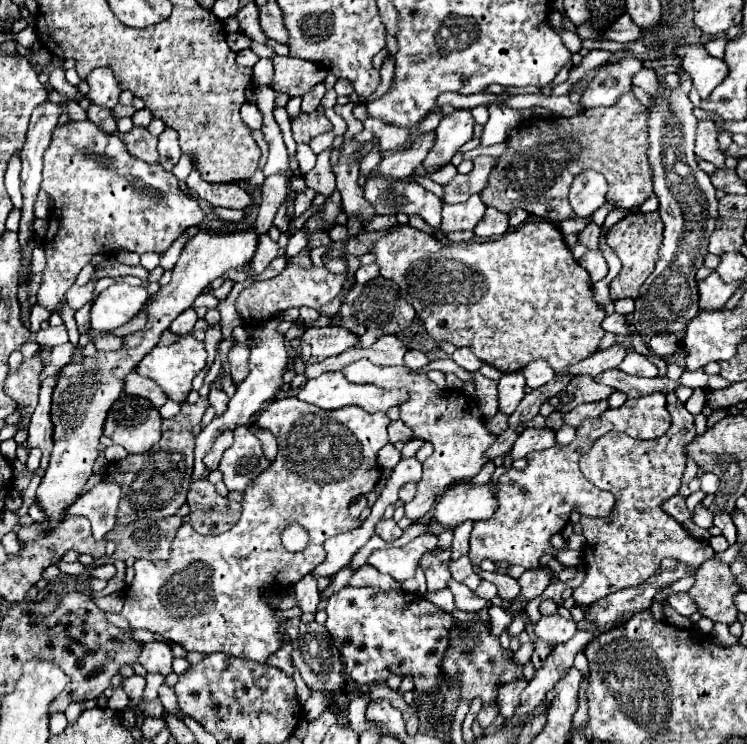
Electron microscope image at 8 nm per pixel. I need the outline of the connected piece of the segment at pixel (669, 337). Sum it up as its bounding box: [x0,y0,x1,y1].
[650,334,678,358]

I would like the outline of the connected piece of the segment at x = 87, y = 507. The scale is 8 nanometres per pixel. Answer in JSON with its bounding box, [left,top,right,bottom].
[68,484,120,541]

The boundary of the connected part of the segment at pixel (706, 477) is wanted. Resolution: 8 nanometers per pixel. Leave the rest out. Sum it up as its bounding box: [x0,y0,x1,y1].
[700,472,720,494]

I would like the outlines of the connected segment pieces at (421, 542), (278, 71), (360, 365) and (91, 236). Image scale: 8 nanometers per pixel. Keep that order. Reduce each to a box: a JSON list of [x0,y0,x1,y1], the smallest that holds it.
[[368,534,438,582],[270,56,328,96],[344,360,496,520],[38,120,204,346]]

